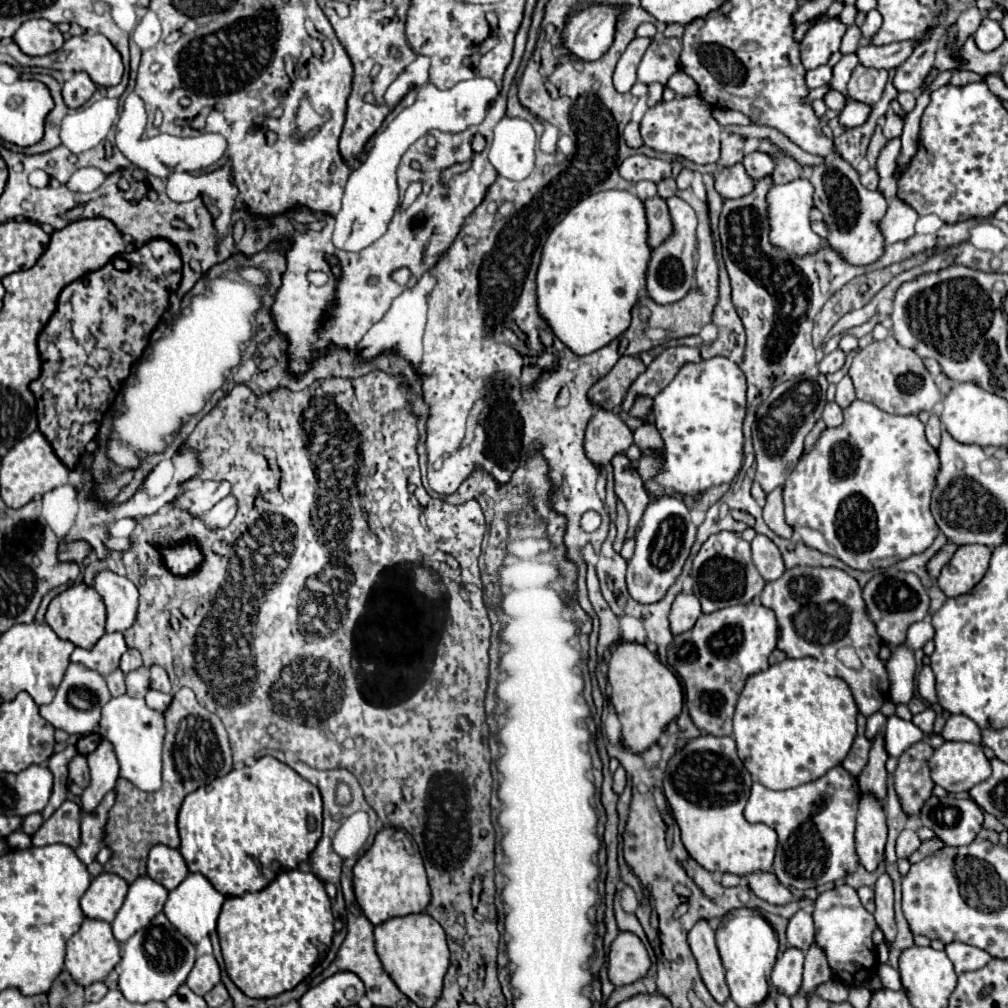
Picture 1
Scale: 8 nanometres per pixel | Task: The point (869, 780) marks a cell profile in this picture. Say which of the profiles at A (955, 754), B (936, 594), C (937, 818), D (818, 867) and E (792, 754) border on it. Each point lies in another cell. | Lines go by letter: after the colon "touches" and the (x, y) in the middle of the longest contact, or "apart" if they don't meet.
A: apart
B: apart
C: apart
D: touches (858, 784)
E: apart

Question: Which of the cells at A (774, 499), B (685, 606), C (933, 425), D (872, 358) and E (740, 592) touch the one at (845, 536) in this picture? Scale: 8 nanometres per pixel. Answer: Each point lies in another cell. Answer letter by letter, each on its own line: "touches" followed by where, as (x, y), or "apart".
A: touches (784, 513)
B: apart
C: touches (927, 439)
D: touches (883, 409)
E: apart

